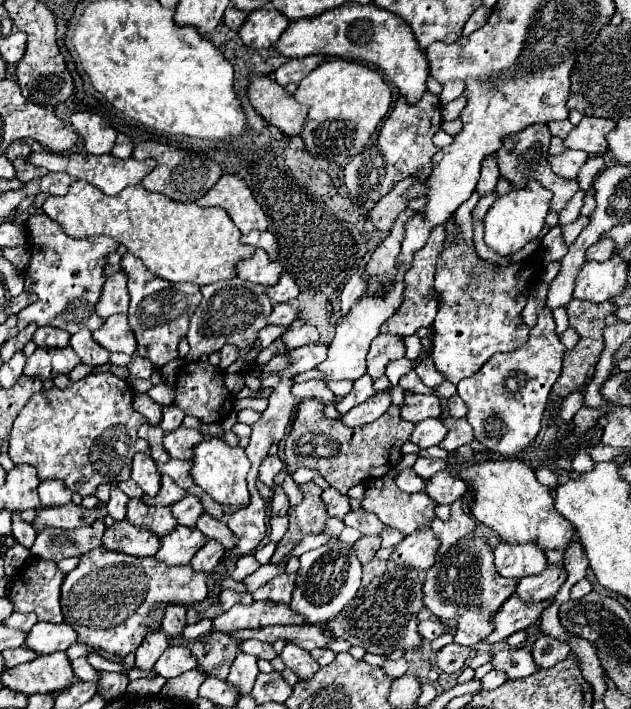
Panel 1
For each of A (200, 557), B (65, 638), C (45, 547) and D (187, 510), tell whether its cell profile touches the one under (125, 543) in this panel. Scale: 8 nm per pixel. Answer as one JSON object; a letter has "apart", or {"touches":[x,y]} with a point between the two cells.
{"A":"apart","B":"apart","C":{"touches":[103,536]},"D":"apart"}

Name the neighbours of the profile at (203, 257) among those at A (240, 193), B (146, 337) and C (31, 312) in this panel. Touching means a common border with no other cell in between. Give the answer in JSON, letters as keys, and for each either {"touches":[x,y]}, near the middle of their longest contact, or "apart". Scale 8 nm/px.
{"A":{"touches":[226,214]},"B":{"touches":[157,275]},"C":{"touches":[76,237]}}

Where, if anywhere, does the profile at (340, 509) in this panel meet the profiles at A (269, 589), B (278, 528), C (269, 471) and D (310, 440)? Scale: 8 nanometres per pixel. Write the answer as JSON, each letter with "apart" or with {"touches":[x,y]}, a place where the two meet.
{"A":"apart","B":"apart","C":"apart","D":{"touches":[338,491]}}

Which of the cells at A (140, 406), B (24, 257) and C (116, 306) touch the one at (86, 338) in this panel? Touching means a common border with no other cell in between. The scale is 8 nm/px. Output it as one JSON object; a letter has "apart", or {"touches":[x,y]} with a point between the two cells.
{"A":"apart","B":"apart","C":"apart"}

